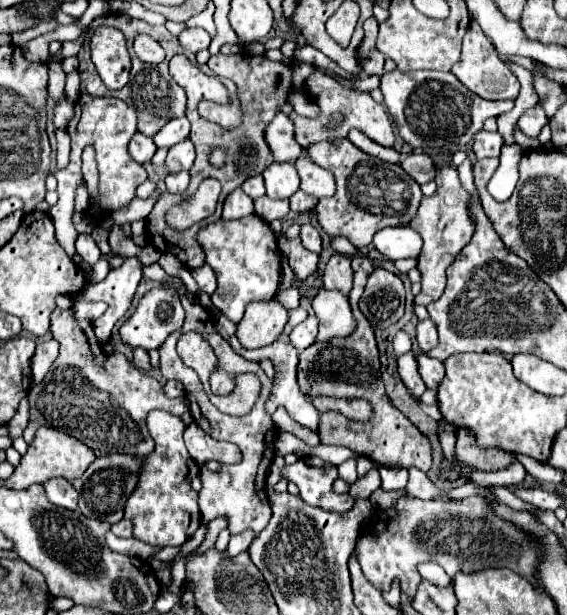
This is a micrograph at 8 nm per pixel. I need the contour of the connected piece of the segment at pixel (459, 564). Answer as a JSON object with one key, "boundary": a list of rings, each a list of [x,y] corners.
{"boundary":[[[403,494],[395,506],[375,510],[373,518],[359,532],[353,552],[363,574],[375,588],[388,591],[392,581],[399,578],[401,592],[409,598],[415,596],[421,580],[417,564],[427,560],[443,566],[451,578],[457,572],[509,568],[527,578],[535,588],[543,590],[543,584],[537,578],[539,564],[545,560],[543,544],[515,522],[501,518],[483,496],[463,500],[419,500]]]}

